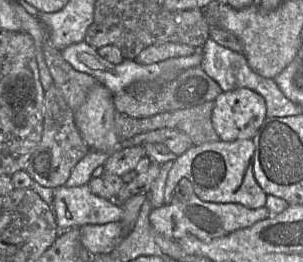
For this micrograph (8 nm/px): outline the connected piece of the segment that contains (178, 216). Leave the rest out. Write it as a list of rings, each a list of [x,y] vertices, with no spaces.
[[[186,178],[178,182],[174,191],[171,203],[153,208],[149,214],[149,221],[154,230],[168,239],[180,240],[187,236],[194,236],[200,240],[218,239],[270,217],[266,206],[251,209],[236,203],[202,201],[195,195],[192,184]]]

